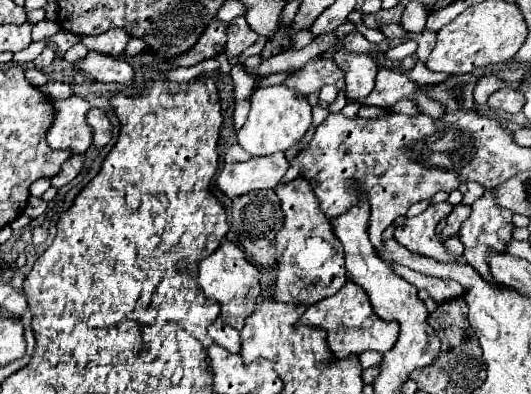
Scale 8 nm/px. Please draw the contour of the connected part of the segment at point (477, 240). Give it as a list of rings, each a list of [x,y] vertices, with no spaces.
[[[487,190],[483,198],[479,198],[473,206],[471,206],[471,216],[463,222],[461,226],[461,242],[465,244],[465,262],[469,262],[469,266],[473,266],[479,276],[483,276],[487,282],[497,284],[489,272],[489,262],[487,262],[487,254],[489,248],[497,248],[497,252],[505,252],[507,250],[507,242],[511,242],[511,232],[513,232],[513,220],[511,220],[513,212],[497,206],[493,190]]]

